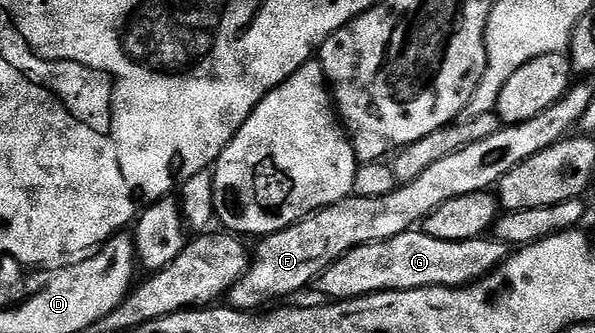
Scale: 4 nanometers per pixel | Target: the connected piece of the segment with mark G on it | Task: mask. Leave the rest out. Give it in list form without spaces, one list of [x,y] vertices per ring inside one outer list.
[[[425,230],[405,231],[388,241],[360,245],[340,261],[328,265],[316,280],[316,288],[326,301],[355,299],[381,291],[407,291],[425,287],[466,287],[483,279],[508,258],[507,244],[493,237],[468,241],[440,241]]]

